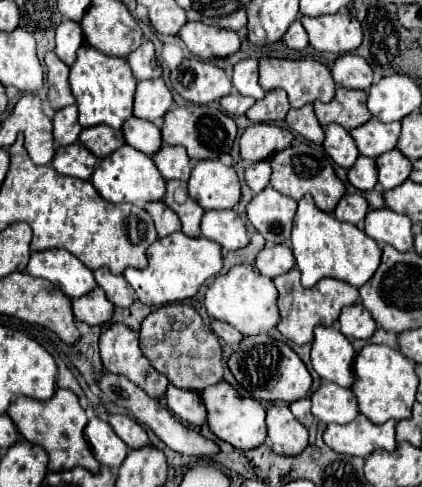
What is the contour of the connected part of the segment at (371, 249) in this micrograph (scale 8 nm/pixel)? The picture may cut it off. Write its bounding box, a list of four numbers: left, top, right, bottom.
[291,194,381,288]

